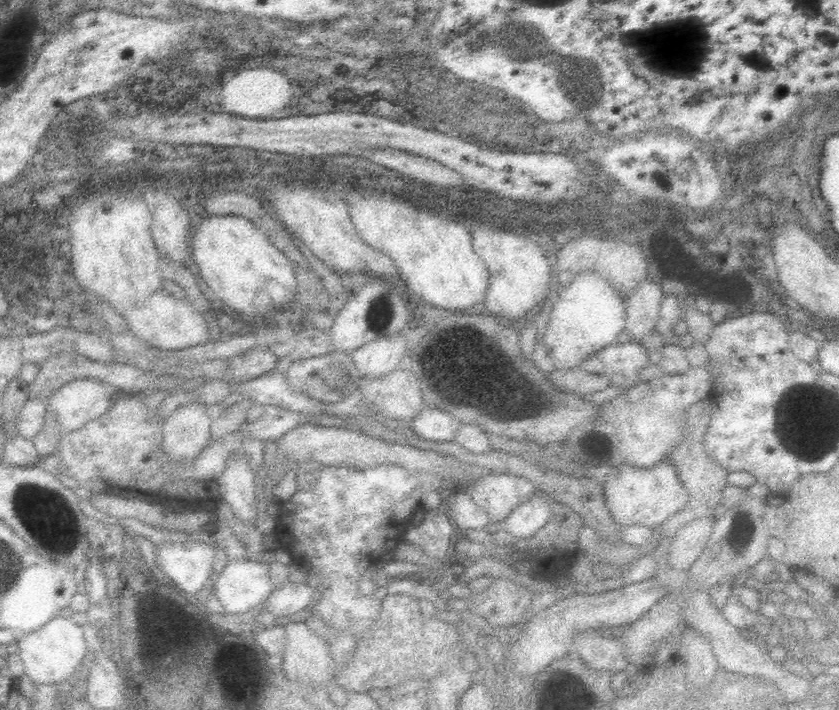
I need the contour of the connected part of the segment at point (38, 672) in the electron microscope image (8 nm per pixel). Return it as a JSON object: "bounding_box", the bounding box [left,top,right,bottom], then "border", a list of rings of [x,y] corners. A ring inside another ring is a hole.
{"bounding_box":[18,618,86,684],"border":[[[54,618],[50,620],[50,624],[38,632],[32,632],[28,638],[24,638],[18,644],[18,654],[24,662],[26,674],[36,682],[36,684],[54,684],[54,682],[62,682],[66,678],[72,676],[72,672],[76,670],[76,666],[82,662],[84,654],[86,654],[86,646],[84,646],[84,632],[80,626],[76,626],[70,618]],[[46,636],[46,638],[42,638]],[[34,654],[44,654],[44,656],[34,656]]]}

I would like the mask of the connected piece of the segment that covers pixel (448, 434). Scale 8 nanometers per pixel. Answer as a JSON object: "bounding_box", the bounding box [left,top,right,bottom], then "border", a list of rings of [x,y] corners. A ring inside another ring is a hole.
{"bounding_box":[414,408,462,442],"border":[[[426,408],[414,418],[414,430],[420,438],[432,442],[452,442],[454,434],[462,426],[458,418],[440,408]]]}

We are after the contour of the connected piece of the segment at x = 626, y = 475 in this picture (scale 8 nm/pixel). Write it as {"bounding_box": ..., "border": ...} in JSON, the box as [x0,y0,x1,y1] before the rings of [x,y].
{"bounding_box":[604,460,688,528],"border":[[[662,460],[658,466],[648,468],[648,470],[640,470],[628,464],[612,468],[606,480],[604,496],[606,496],[608,510],[612,512],[614,520],[622,526],[624,524],[626,526],[640,524],[640,526],[650,526],[650,528],[658,526],[670,516],[674,516],[676,512],[680,512],[682,506],[688,502],[686,488],[678,480],[676,470],[668,460]]]}

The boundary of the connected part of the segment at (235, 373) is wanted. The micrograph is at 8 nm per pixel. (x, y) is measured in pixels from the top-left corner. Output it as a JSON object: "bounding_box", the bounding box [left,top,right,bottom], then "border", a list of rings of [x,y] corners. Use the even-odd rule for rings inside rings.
{"bounding_box":[228,350,278,384],"border":[[[254,350],[254,352],[246,352],[244,356],[236,356],[236,360],[232,364],[228,364],[228,368],[232,370],[232,382],[240,384],[258,376],[264,376],[268,372],[274,370],[274,364],[278,362],[278,358],[272,352],[264,352],[264,350]]]}

